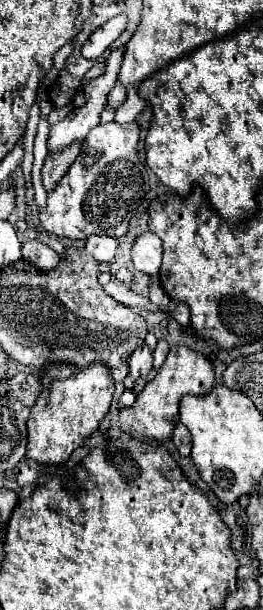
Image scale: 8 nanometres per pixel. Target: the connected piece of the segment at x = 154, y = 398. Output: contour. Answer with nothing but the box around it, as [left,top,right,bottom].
[119,345,215,441]

